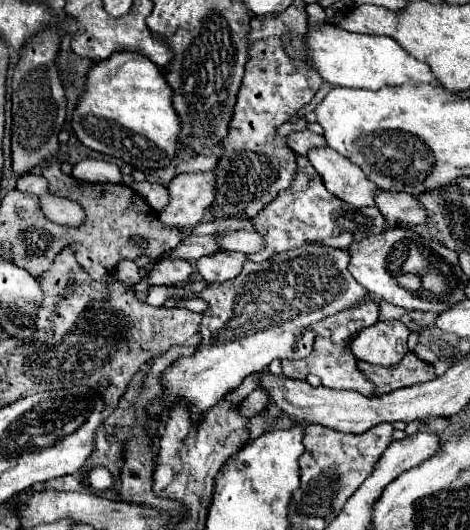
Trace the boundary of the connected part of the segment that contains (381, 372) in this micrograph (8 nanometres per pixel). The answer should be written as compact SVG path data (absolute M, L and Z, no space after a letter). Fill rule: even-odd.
M408 352L398 364L392 364L392 366L358 362L358 368L364 372L364 376L368 380L374 382L376 392L380 392L380 394L392 392L396 388L412 386L418 382L428 382L434 378L432 364L426 364L414 352Z

